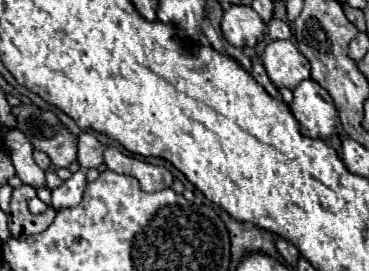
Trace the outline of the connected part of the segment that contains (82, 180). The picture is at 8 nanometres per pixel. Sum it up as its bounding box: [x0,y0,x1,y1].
[52,170,88,210]

